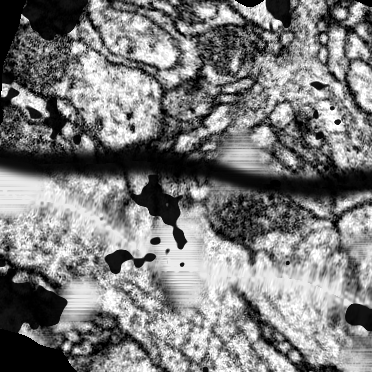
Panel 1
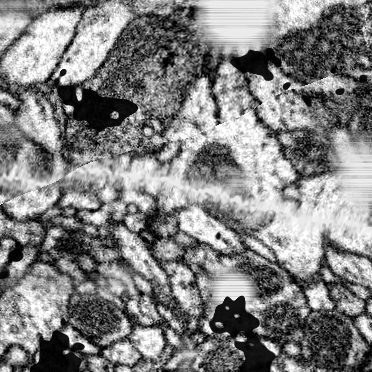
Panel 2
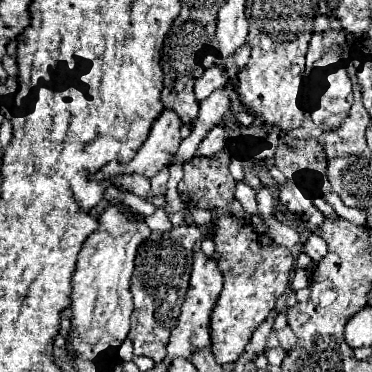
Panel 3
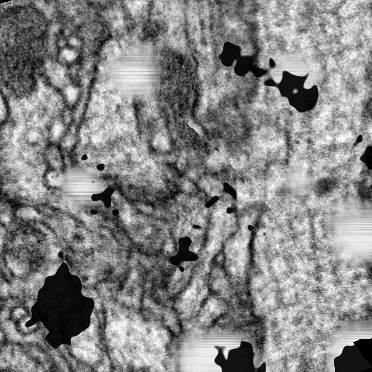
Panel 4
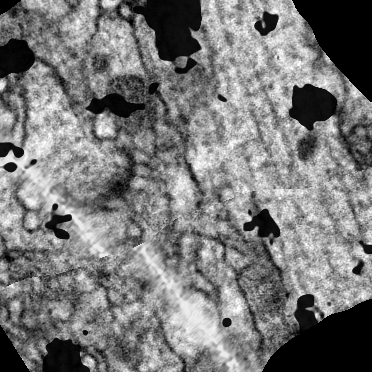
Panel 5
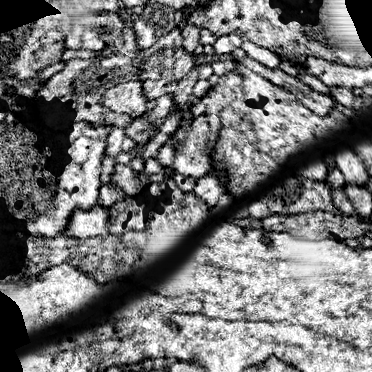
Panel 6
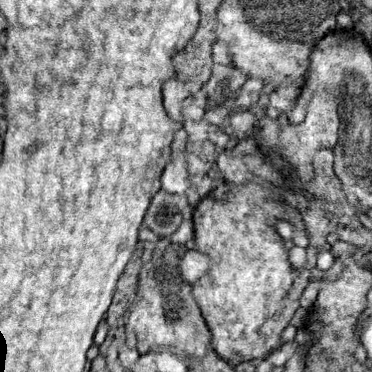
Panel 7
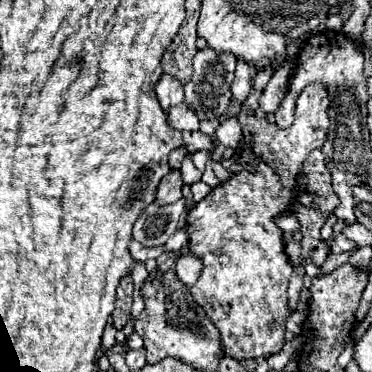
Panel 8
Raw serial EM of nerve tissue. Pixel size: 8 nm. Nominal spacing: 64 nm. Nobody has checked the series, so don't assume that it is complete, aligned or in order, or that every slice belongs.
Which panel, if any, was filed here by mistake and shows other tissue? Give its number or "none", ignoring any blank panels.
2

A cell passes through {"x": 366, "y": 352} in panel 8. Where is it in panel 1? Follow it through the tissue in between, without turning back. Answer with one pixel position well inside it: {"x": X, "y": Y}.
{"x": 368, "y": 92}

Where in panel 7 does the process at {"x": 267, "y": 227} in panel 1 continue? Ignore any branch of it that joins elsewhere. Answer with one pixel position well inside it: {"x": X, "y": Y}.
{"x": 163, "y": 312}

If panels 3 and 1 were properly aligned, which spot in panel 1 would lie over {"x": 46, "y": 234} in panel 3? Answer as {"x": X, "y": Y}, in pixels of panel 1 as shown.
{"x": 195, "y": 312}

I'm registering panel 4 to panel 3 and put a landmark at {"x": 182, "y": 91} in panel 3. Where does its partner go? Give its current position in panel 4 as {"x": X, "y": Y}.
{"x": 231, "y": 298}

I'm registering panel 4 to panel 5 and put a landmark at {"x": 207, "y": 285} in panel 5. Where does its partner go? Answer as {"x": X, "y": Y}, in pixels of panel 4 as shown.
{"x": 176, "y": 326}

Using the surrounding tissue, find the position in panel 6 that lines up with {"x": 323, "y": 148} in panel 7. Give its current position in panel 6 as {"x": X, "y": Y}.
{"x": 144, "y": 90}

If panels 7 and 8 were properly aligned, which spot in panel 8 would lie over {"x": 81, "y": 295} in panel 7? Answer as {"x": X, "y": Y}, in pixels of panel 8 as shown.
{"x": 82, "y": 293}

